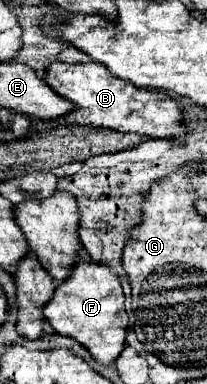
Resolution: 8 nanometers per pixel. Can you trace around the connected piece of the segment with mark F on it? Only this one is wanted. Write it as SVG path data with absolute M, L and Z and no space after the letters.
M81 249L79 253L79 261L71 271L71 277L67 281L63 281L57 289L53 299L43 307L43 313L47 317L47 321L51 323L51 327L55 329L55 333L71 337L75 341L79 341L83 347L87 347L87 351L91 351L91 357L101 363L101 365L111 365L117 361L117 357L121 355L123 347L125 347L125 335L127 335L127 313L125 313L125 295L121 291L119 279L117 275L111 273L111 269L103 263L93 263L87 261L85 257L85 249Z

